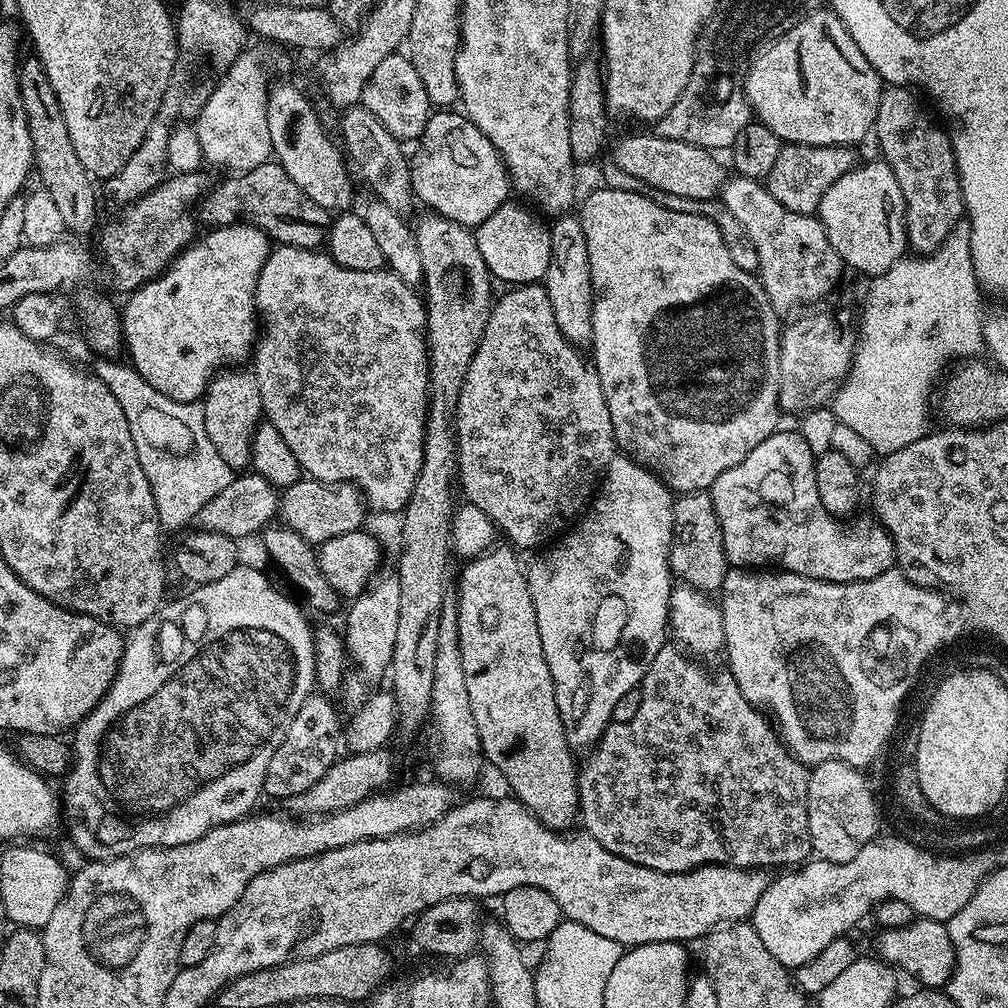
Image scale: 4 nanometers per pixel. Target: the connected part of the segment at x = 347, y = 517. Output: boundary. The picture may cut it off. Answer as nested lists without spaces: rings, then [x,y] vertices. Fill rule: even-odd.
[[[302,478],[280,492],[278,520],[281,525],[306,538],[313,546],[325,544],[338,534],[361,531],[366,513],[363,492],[355,484],[324,484],[321,480]]]

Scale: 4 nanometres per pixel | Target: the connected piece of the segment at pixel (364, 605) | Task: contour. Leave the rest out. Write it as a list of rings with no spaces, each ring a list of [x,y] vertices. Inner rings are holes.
[[[373,575],[367,588],[351,601],[348,617],[344,620],[342,635],[347,655],[354,663],[355,671],[365,681],[380,680],[389,675],[394,654],[394,638],[398,638],[398,606],[400,605],[400,577]]]

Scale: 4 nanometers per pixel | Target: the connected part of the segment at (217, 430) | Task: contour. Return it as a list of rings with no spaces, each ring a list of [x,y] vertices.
[[[224,368],[217,371],[205,388],[201,408],[206,434],[218,450],[222,460],[234,472],[240,472],[251,463],[252,434],[261,423],[263,408],[261,394],[258,391],[257,378],[253,371],[244,368]]]

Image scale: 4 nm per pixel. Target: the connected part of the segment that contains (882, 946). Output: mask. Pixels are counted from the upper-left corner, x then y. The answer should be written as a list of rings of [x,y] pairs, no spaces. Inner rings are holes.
[[[916,918],[904,928],[885,928],[876,940],[875,955],[885,964],[913,976],[917,985],[928,990],[940,990],[948,983],[956,967],[956,951],[950,942],[948,926],[942,920],[925,920]],[[904,971],[904,972],[903,972]]]

